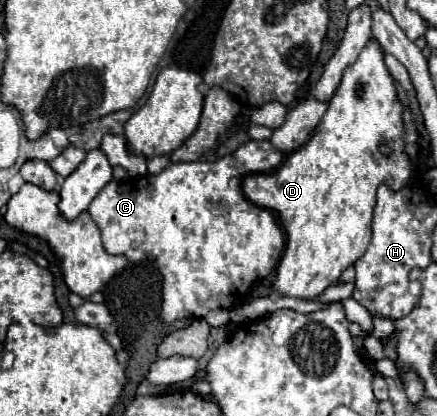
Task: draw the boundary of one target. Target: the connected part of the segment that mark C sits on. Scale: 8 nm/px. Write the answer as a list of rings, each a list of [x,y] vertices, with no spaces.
[[[249,140],[249,142],[241,144],[233,154],[227,154],[217,162],[185,162],[185,164],[173,164],[171,162],[157,176],[147,174],[147,176],[143,176],[139,180],[123,180],[123,182],[113,180],[95,196],[95,200],[89,206],[89,214],[97,222],[97,226],[101,230],[101,240],[103,240],[103,234],[105,234],[105,244],[103,246],[105,246],[105,250],[109,254],[121,254],[121,256],[125,256],[127,260],[131,260],[135,264],[137,262],[153,262],[155,268],[161,272],[161,276],[163,276],[161,318],[165,322],[173,322],[177,318],[203,318],[209,310],[233,308],[233,306],[241,304],[245,300],[245,294],[251,288],[251,284],[265,278],[281,258],[281,252],[283,252],[283,246],[285,246],[285,234],[281,234],[281,226],[277,226],[277,218],[273,218],[273,214],[269,214],[269,210],[261,210],[261,206],[253,206],[253,202],[245,200],[245,194],[241,194],[241,182],[245,180],[247,174],[271,172],[281,164],[281,160],[283,160],[283,154],[269,140],[261,140],[261,142]]]

